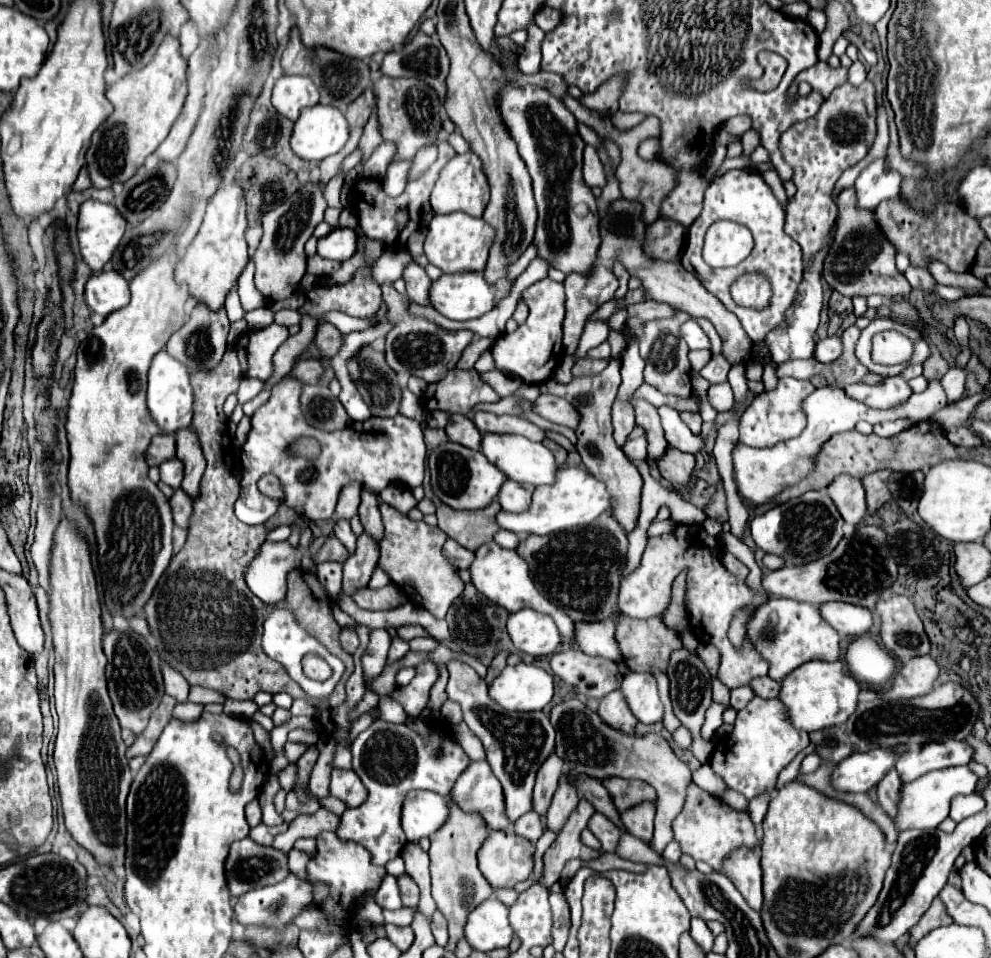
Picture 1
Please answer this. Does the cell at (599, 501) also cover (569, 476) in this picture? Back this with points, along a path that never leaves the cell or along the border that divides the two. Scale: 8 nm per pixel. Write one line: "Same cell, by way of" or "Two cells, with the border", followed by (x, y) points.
Same cell, by way of (592, 504)

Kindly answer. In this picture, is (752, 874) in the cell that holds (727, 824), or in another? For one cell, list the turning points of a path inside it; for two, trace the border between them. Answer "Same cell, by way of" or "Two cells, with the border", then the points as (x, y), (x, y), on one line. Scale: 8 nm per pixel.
Two cells, with the border (725, 874), (725, 862), (729, 860), (731, 854), (735, 854), (737, 850), (741, 849), (758, 850)

